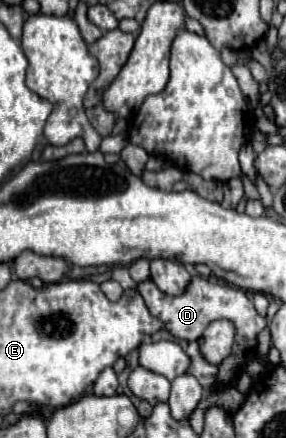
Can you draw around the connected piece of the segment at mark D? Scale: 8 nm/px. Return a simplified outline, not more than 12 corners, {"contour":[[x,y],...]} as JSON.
{"contour":[[192,277],[182,295],[138,283],[148,311],[176,339],[196,341],[218,319],[236,339],[216,387],[258,357],[268,319],[232,285]]}

